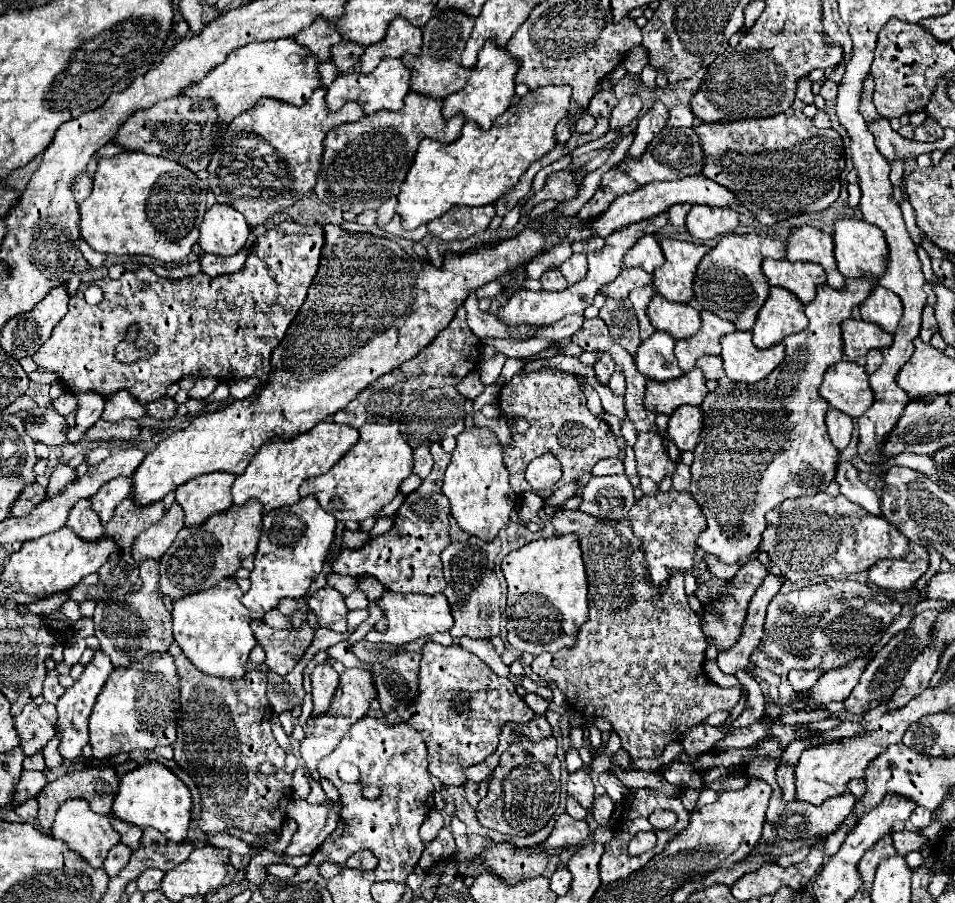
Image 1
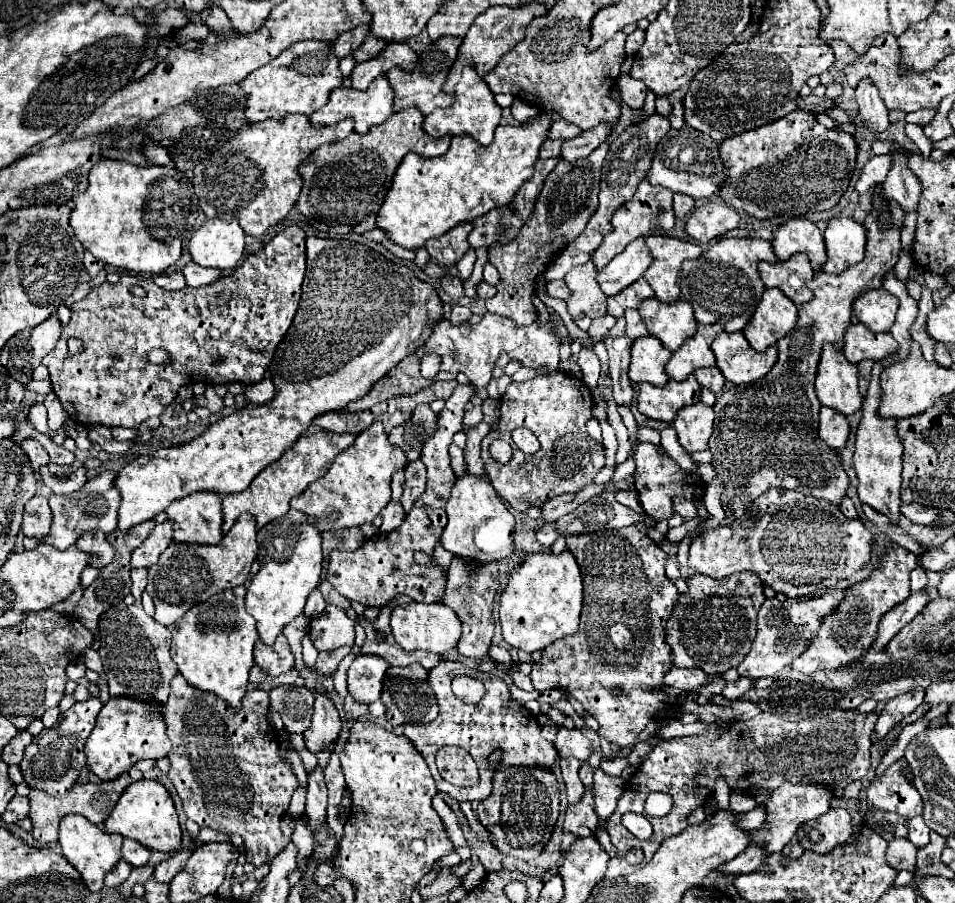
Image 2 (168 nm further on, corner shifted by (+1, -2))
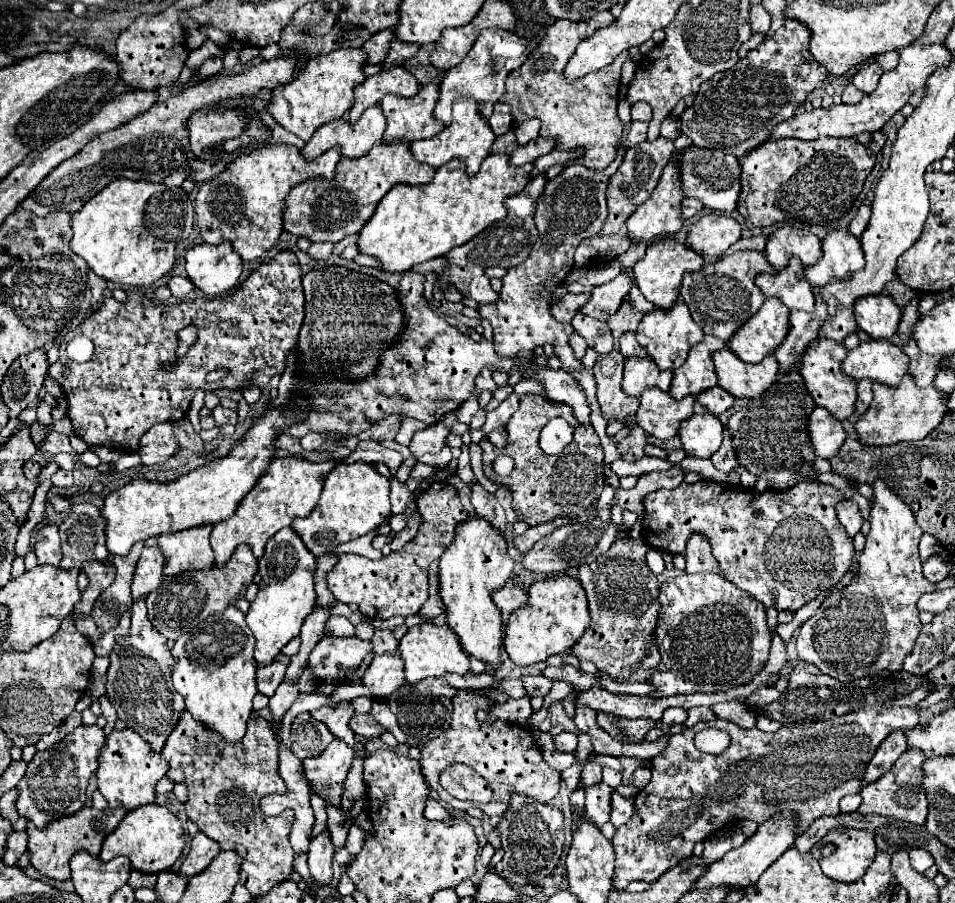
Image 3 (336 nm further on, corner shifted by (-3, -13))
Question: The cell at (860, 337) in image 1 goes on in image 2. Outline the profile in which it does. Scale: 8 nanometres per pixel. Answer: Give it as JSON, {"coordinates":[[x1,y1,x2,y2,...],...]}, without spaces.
{"coordinates":[[862,323,850,325,844,333,844,355,848,361,858,363,862,359,882,361,898,349,898,343,890,333,872,333]]}

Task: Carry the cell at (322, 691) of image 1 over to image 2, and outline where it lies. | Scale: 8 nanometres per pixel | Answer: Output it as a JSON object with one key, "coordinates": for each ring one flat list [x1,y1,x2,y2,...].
{"coordinates":[[318,693,314,701,314,713,312,713,312,725,306,729,304,739,306,747,316,753,324,747,334,749,334,741,342,729,342,721,338,715,336,705,326,693]]}

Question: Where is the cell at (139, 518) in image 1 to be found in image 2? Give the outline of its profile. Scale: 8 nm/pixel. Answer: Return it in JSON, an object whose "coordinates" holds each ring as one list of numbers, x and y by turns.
{"coordinates":[[150,519,150,521,142,523,142,525,136,525,136,527,130,529,128,533,122,533,120,529,116,529,116,531,112,531,112,533,108,535,108,541,116,547,116,557,114,557,114,561,112,561,110,565,102,567,102,569,100,569,100,577,98,577,90,587,84,589,84,595,82,595,82,599,78,601,76,611,74,611,74,615,80,619,80,623,86,625,92,633,98,631,98,617,100,617,106,609,110,609,112,605,120,603,120,601,130,593,130,585,132,585,132,581,130,581,130,553,134,551,134,545,138,545,140,541,144,541,144,539,152,533,154,527,156,527,156,521]]}

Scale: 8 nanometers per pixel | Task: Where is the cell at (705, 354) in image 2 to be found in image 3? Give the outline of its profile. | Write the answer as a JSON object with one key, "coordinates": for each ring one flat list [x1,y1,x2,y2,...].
{"coordinates":[[704,336,704,340,690,350,688,360,674,370,670,396,674,400,682,400,684,396,698,396,700,392,716,386,712,352,724,346,724,340,718,340,716,336]]}

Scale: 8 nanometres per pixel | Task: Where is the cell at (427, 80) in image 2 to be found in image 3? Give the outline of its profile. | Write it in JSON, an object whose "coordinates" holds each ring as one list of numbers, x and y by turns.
{"coordinates":[[440,78,426,88,422,88,414,98,398,98,394,94,386,94,380,102,382,114,386,116,386,132,384,142,414,142,426,140,444,130,444,124,434,120,432,112,438,100,438,84]]}

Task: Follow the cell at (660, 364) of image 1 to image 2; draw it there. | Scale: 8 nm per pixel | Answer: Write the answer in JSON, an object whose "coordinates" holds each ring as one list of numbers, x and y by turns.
{"coordinates":[[652,335,640,337,632,345,632,363,628,377,634,383,652,383,652,385,666,385,668,375,664,371,664,365,672,357,672,351,666,349,658,339]]}

